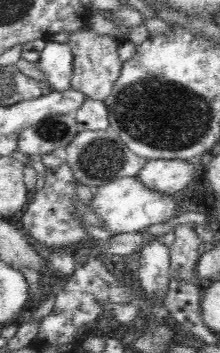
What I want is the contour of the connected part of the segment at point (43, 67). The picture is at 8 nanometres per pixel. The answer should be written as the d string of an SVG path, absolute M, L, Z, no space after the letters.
M48 37L36 66L44 73L44 80L50 84L52 90L64 92L71 89L74 57L67 44L55 42Z

